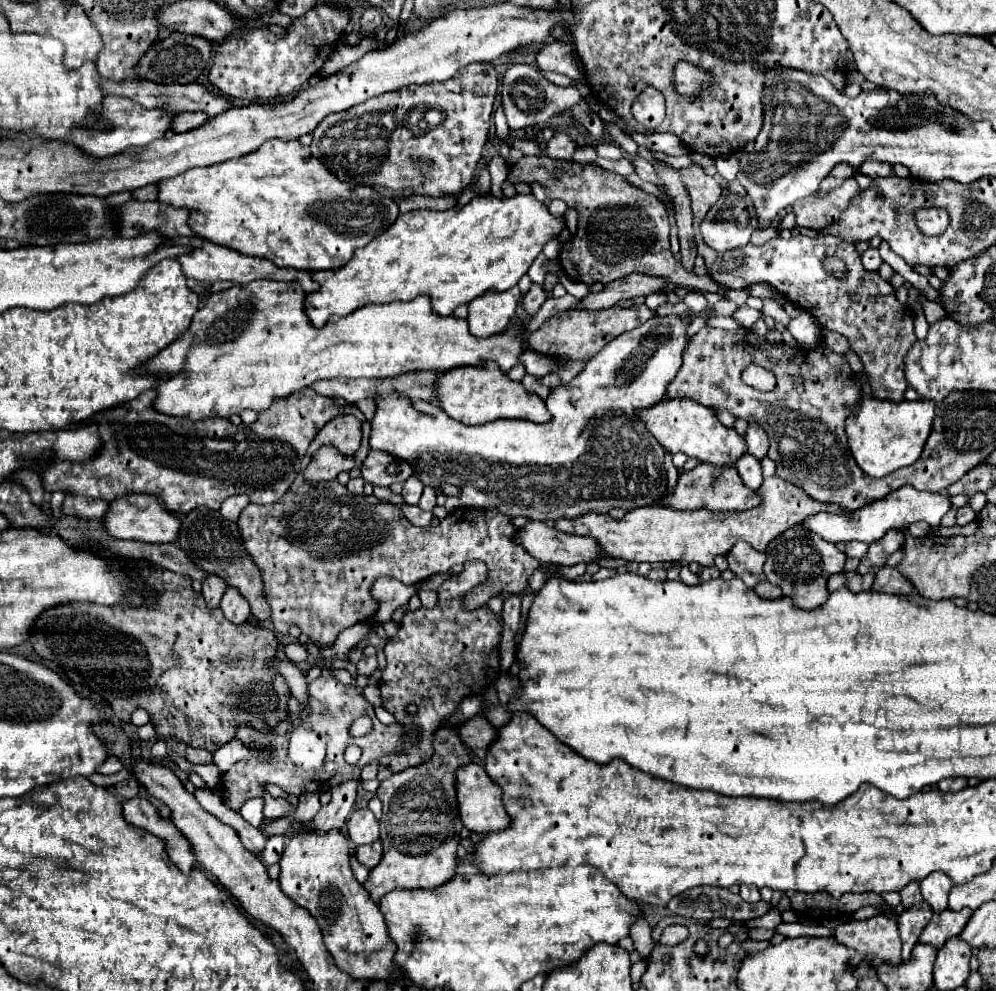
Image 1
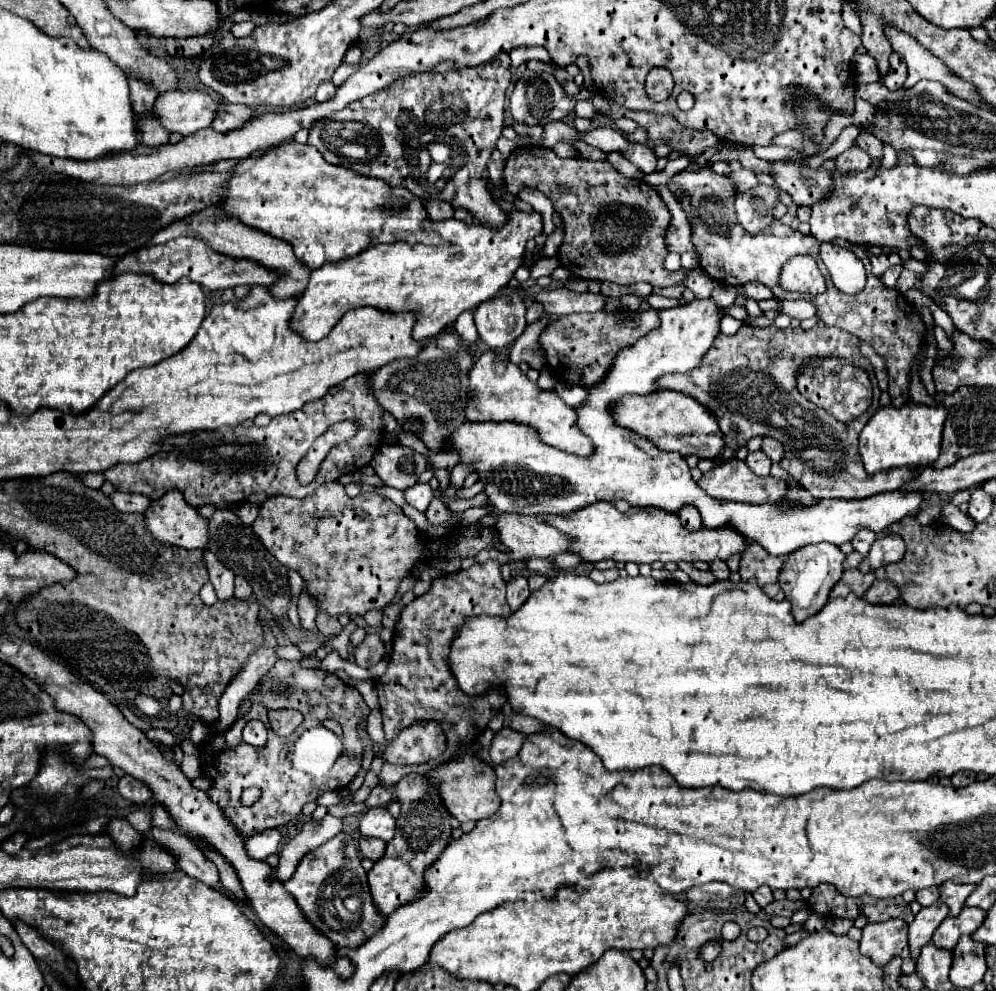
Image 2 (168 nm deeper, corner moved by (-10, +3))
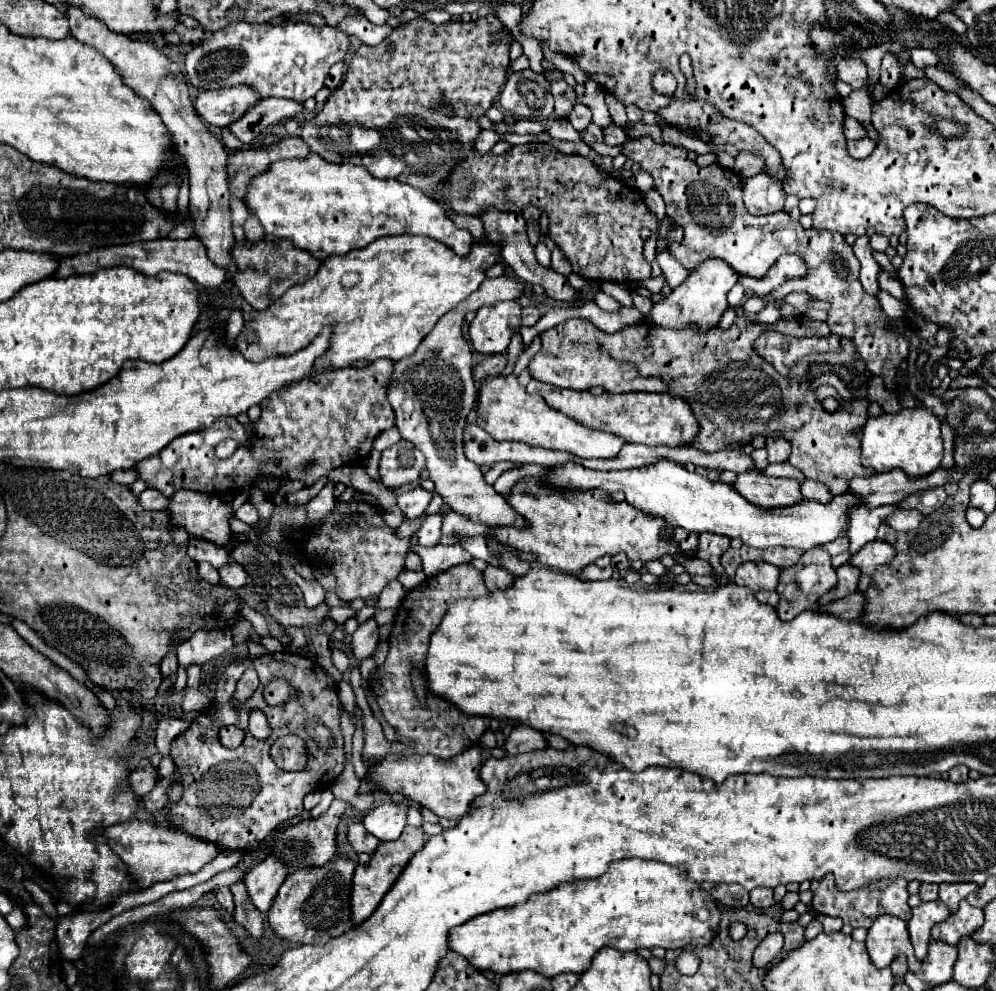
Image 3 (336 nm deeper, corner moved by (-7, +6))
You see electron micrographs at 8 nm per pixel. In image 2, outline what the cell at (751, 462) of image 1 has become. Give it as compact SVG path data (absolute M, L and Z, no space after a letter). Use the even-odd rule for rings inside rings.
M748 452L748 458L746 458L746 464L748 468L758 474L758 476L768 476L770 474L770 466L772 466L772 460L766 458L764 452Z

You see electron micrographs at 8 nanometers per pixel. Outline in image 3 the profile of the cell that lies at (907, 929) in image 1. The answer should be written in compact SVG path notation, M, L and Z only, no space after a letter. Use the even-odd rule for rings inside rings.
M939 899L931 901L931 903L921 903L919 907L913 909L913 915L911 915L907 925L909 925L911 943L915 947L915 955L919 961L923 961L927 955L933 925L945 921L949 915L951 915L951 911Z

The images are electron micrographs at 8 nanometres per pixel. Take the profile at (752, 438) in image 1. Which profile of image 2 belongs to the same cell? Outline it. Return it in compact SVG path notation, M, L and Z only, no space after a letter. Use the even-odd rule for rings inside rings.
M764 438L760 450L762 450L772 462L780 462L780 458L782 458L782 454L784 454L782 444L780 444L778 440L774 440L774 438Z

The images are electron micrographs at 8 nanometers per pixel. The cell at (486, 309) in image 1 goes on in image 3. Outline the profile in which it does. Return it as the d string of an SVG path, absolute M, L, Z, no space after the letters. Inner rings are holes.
M503 301L485 305L469 323L469 341L477 353L497 355L503 353L511 337L521 327L521 305Z

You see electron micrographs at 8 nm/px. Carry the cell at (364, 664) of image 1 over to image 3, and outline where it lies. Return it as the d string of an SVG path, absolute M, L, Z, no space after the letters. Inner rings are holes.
M371 617L369 621L361 623L359 629L353 633L353 653L355 657L361 661L365 657L371 657L375 647L377 647L377 641L379 641L379 627L377 627L377 621Z

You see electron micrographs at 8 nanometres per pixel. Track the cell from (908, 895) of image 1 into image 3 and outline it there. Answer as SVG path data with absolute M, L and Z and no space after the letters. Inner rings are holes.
M923 883L921 891L919 891L923 901L935 901L937 893L939 893L939 885L937 883Z

